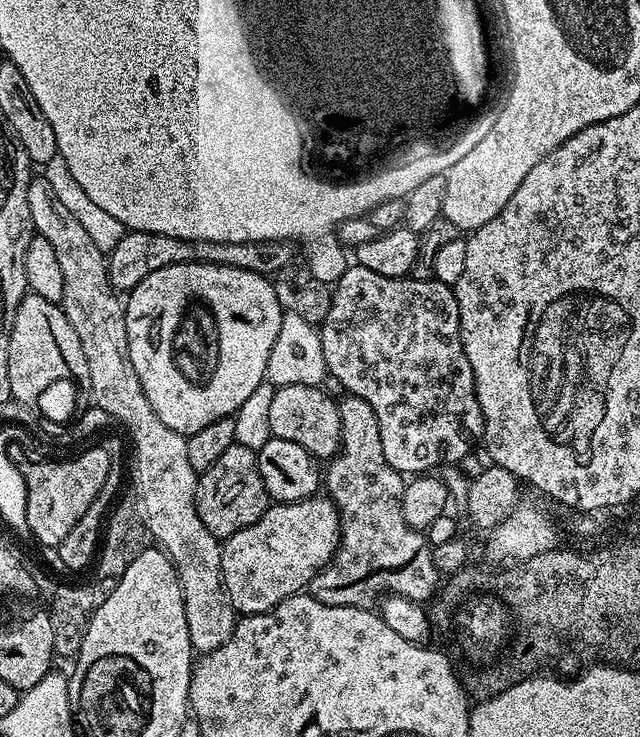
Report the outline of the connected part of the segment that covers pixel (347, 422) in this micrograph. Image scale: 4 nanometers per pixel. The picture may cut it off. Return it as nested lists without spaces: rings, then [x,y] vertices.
[[[347,394],[341,397],[338,400],[340,448],[327,461],[328,468],[326,464],[326,471],[322,476],[323,487],[328,487],[326,495],[336,505],[340,515],[340,541],[332,561],[325,564],[308,584],[307,595],[326,606],[366,609],[371,609],[377,601],[389,594],[417,602],[431,601],[441,587],[442,577],[434,566],[431,555],[420,556],[420,551],[426,548],[425,533],[419,528],[411,528],[402,518],[405,477],[394,470],[394,466],[386,462],[386,454],[382,454],[382,430],[370,402],[362,402],[362,398]]]

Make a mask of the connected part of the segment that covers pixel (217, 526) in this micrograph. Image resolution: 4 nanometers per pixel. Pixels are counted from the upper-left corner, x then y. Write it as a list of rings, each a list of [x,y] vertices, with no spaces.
[[[234,443],[218,457],[218,462],[199,473],[196,482],[196,509],[198,518],[210,534],[223,542],[238,534],[246,526],[254,526],[258,518],[270,507],[270,497],[258,474],[258,462],[253,449]]]

